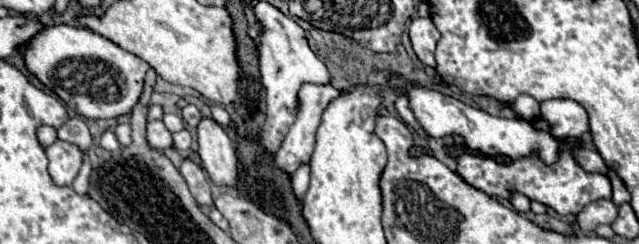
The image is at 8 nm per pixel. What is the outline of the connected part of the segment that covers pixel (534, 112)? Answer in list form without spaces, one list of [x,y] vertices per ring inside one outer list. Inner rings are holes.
[[[519,96],[513,105],[515,112],[524,120],[540,118],[540,104],[531,96]]]

